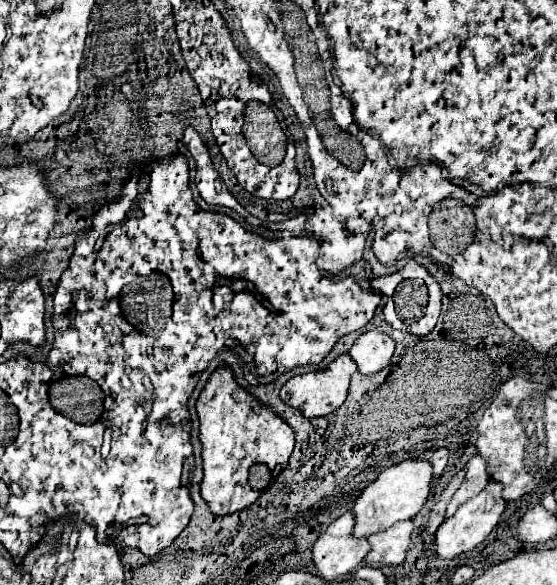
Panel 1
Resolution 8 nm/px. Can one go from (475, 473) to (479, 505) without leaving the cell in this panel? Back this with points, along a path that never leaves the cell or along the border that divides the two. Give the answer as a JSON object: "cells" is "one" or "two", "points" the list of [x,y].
{"cells":"two","points":[[446,517],[453,516],[464,502],[482,492],[491,479]]}

